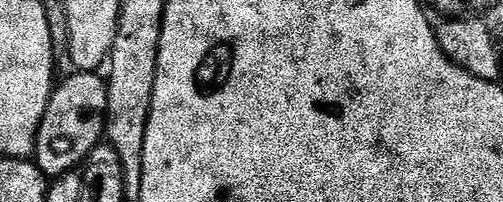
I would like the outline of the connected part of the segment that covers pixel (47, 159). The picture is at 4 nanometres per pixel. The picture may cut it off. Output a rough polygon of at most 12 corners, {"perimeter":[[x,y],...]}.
{"perimeter":[[70,72],[50,91],[33,161],[77,171],[103,141],[106,79]]}

